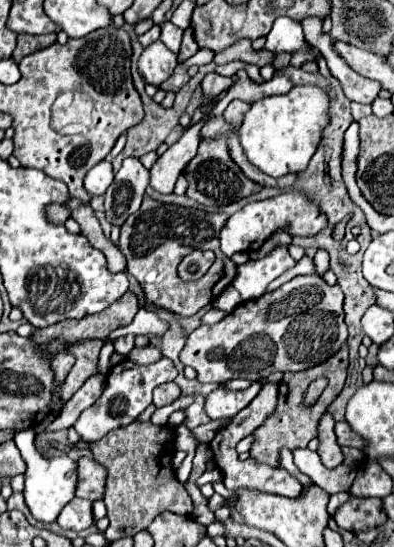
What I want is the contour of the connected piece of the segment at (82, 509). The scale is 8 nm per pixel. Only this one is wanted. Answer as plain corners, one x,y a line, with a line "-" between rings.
75,497
73,501
69,501
61,515
57,517
57,523
63,529
71,529
71,531
83,531
87,527
91,527
95,523
93,519
93,503

